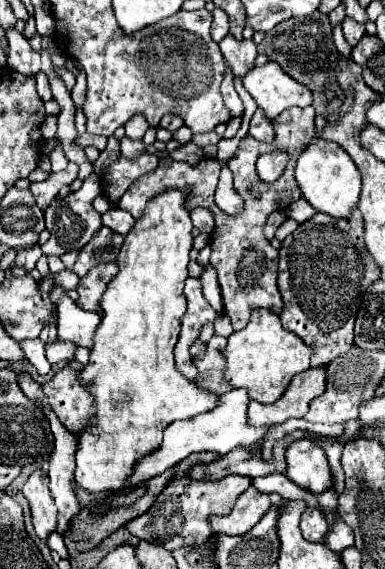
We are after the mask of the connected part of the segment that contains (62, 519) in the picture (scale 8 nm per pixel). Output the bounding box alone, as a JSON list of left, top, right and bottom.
[47,411,79,533]

